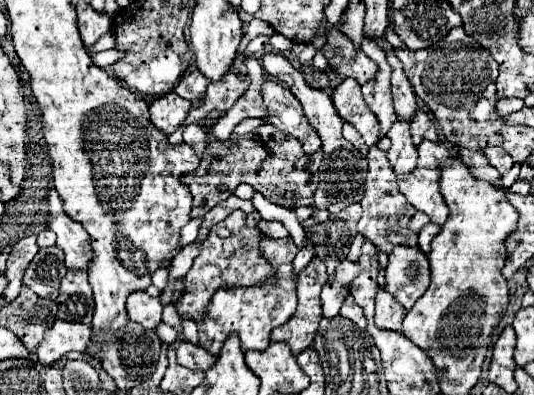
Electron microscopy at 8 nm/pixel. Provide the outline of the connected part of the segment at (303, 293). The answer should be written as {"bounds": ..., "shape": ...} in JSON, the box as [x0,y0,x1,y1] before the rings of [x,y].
{"bounds":[270,258,328,354],"shape":[[[312,258],[310,264],[298,274],[298,310],[282,326],[274,328],[270,338],[272,342],[286,342],[292,354],[302,352],[306,346],[312,346],[318,322],[322,318],[320,290],[328,280],[326,264],[320,258]]]}

